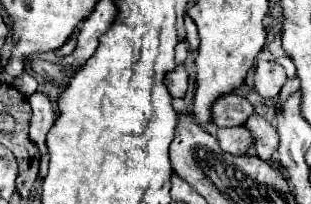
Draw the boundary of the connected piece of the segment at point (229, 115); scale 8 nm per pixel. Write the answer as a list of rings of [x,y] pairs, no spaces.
[[[226,94],[226,96],[220,96],[210,110],[212,110],[212,124],[216,128],[240,126],[252,114],[252,104],[244,96]]]

